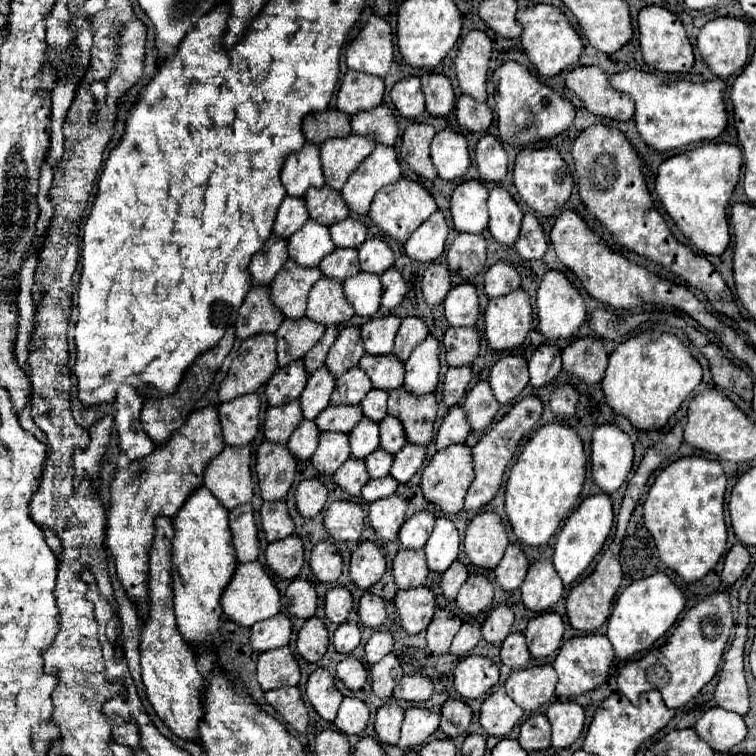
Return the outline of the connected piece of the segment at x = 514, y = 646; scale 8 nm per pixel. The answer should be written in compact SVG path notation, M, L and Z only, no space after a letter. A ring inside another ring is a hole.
M513 632L501 644L501 664L509 668L525 668L531 662L529 650L525 646L525 636L521 632Z

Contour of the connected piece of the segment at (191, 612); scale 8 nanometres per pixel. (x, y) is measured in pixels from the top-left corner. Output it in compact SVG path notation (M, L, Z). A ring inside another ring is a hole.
M199 486L173 518L175 536L171 540L171 556L177 626L191 646L205 646L207 652L211 650L211 644L219 640L217 628L223 614L219 596L237 566L237 558L233 558L233 548L229 544L227 514L229 512L219 504L219 500L205 486Z

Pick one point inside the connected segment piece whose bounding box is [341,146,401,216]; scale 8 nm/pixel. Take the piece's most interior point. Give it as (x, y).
(381, 168)

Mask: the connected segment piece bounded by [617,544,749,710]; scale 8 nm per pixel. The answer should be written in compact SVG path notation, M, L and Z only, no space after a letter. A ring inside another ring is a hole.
M735 544L723 562L723 572L721 572L721 590L717 590L713 596L705 598L699 602L695 608L691 608L679 626L673 630L671 638L667 644L659 650L659 658L655 662L649 660L631 660L627 662L617 678L619 692L629 698L631 704L637 704L641 694L649 690L659 690L663 694L663 700L667 708L681 708L689 700L693 700L699 690L717 674L731 626L733 626L733 616L729 610L729 596L727 588L745 572L749 564L749 552L743 544Z

